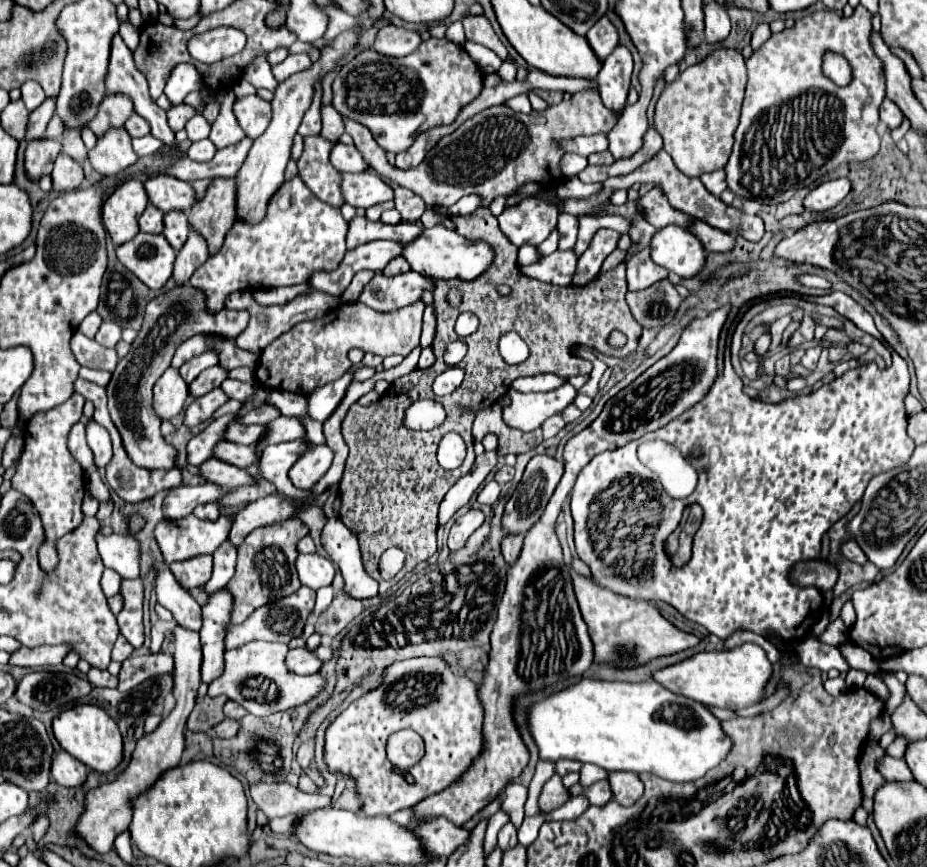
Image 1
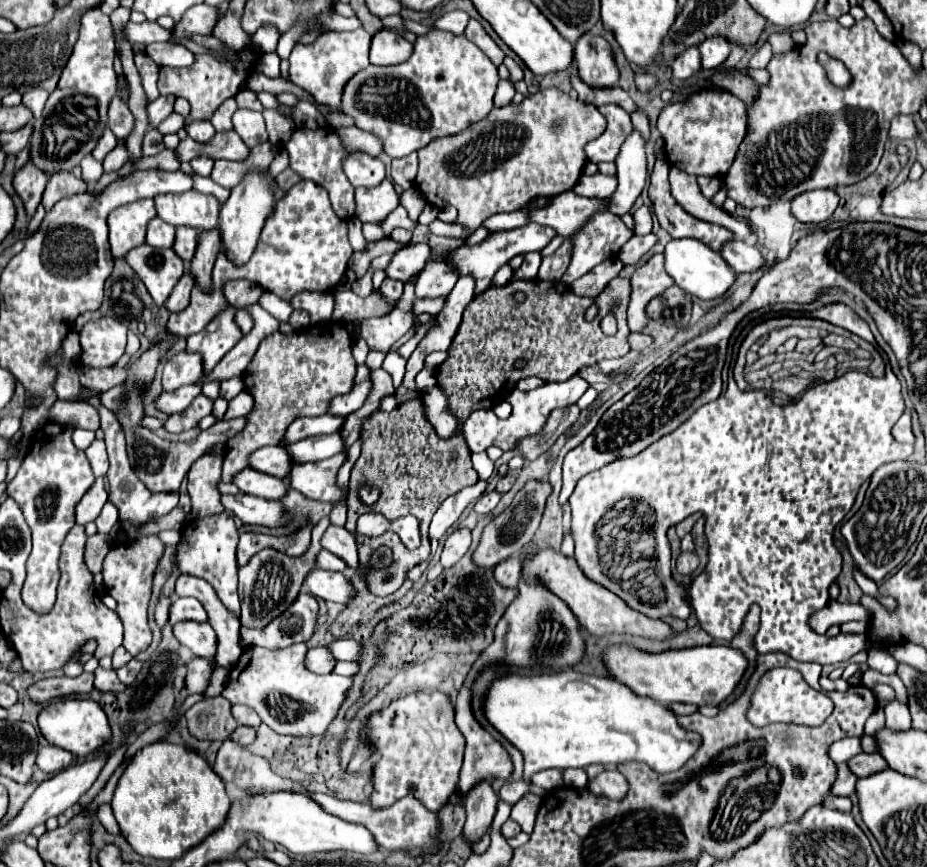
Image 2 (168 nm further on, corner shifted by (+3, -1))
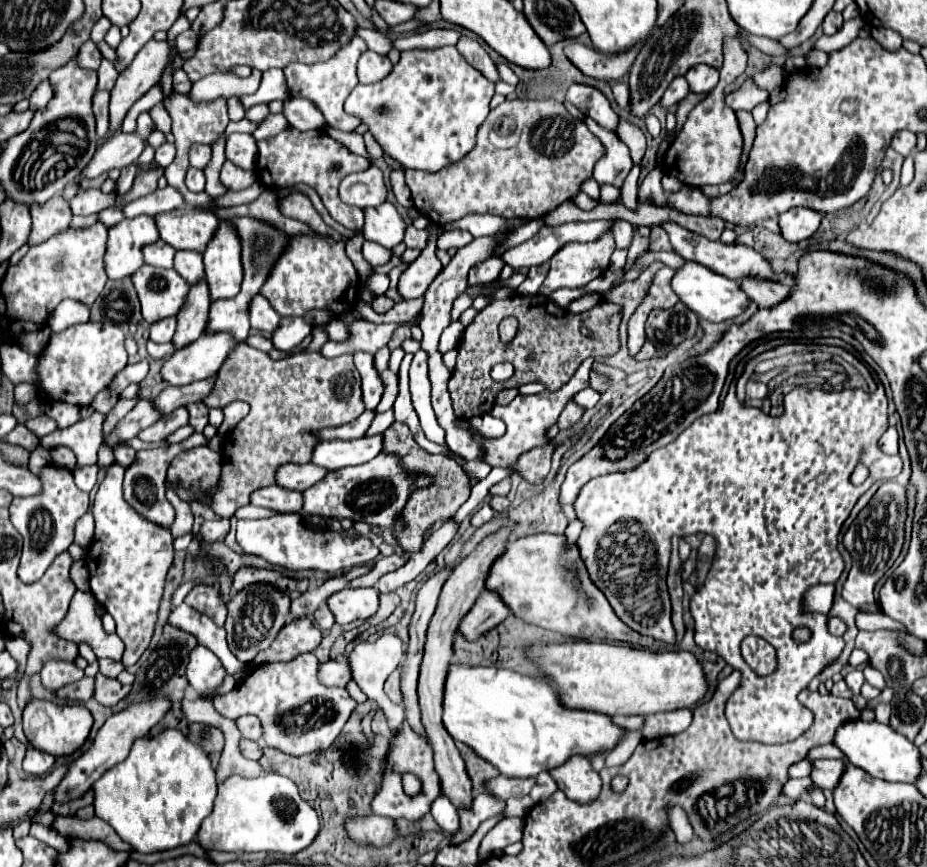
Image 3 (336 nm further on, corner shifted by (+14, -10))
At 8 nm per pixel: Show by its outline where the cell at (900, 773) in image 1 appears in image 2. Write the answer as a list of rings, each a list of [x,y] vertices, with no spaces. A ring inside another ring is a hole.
[[[858,754],[854,756],[852,760],[848,760],[848,766],[850,770],[858,776],[858,778],[866,778],[866,776],[872,776],[872,774],[878,774],[882,770],[888,768],[886,760],[880,756],[880,754]]]

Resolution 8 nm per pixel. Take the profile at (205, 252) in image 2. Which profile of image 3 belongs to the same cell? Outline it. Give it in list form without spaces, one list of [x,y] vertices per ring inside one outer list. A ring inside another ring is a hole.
[[[205,281],[201,285],[193,285],[189,291],[189,305],[181,309],[181,317],[177,317],[177,331],[173,337],[173,347],[175,351],[191,345],[197,341],[205,329],[207,329],[207,319],[209,319],[209,289]]]

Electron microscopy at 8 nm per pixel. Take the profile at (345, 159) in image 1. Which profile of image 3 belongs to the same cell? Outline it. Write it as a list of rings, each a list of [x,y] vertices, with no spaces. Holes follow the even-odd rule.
[[[371,165],[367,171],[349,175],[341,181],[341,201],[355,207],[379,207],[387,201],[387,187],[379,167]]]

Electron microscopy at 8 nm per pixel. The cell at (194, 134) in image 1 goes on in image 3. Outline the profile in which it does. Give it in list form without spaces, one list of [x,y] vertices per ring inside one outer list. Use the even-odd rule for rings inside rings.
[[[193,145],[193,149],[189,151],[189,159],[191,159],[191,167],[205,169],[207,163],[211,161],[211,147],[209,145]]]

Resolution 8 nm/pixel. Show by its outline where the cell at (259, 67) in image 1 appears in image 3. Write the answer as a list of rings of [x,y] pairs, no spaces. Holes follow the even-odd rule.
[[[287,97],[283,115],[293,127],[301,131],[323,129],[327,125],[327,119],[319,111],[319,107],[315,107],[311,101],[301,99],[301,97]]]

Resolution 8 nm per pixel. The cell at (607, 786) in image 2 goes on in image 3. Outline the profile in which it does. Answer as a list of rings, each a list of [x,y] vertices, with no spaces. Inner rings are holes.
[[[581,755],[571,757],[557,769],[551,769],[549,773],[555,779],[557,787],[577,803],[591,801],[593,797],[597,797],[601,789],[599,773],[593,771],[589,757],[581,757]]]

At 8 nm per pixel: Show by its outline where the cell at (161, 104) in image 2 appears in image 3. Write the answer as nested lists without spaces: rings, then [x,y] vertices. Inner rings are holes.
[[[147,111],[141,113],[137,119],[137,131],[131,135],[119,133],[117,137],[105,141],[97,149],[97,153],[93,155],[89,165],[75,177],[73,185],[81,185],[83,179],[95,179],[101,173],[107,173],[111,169],[123,169],[123,167],[135,163],[137,157],[141,155],[141,151],[145,149],[145,141],[153,129],[155,129],[155,123],[149,117],[149,113]]]

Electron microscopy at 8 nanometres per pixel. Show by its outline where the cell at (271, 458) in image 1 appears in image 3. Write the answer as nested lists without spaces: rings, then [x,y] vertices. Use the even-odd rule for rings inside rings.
[[[383,435],[361,437],[353,441],[341,441],[341,439],[321,441],[313,451],[311,463],[335,471],[349,465],[363,465],[373,457],[377,457],[381,451],[383,451]]]

